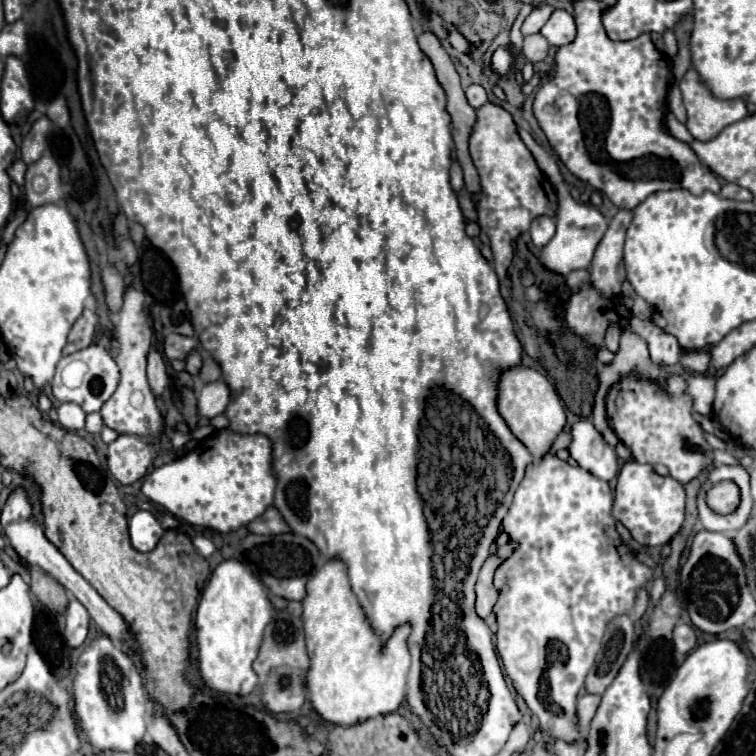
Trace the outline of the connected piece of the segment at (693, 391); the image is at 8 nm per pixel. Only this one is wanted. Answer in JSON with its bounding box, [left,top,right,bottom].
[686,375,716,413]

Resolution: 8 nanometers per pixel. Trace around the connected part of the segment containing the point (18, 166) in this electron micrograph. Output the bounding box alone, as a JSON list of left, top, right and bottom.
[8,161,26,185]

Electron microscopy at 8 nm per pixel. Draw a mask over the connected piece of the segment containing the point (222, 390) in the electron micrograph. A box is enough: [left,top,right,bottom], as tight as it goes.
[198,379,230,419]

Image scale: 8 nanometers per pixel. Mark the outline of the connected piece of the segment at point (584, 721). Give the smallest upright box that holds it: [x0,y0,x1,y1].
[576,693,600,733]

